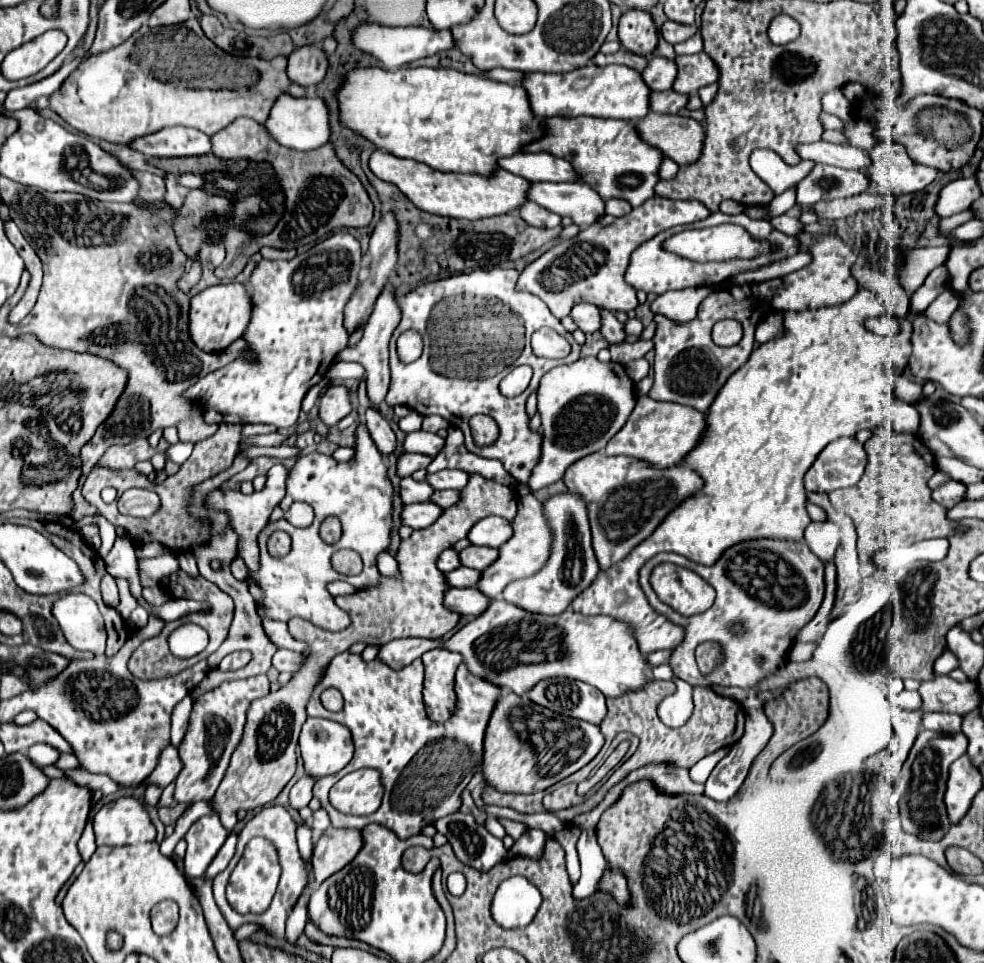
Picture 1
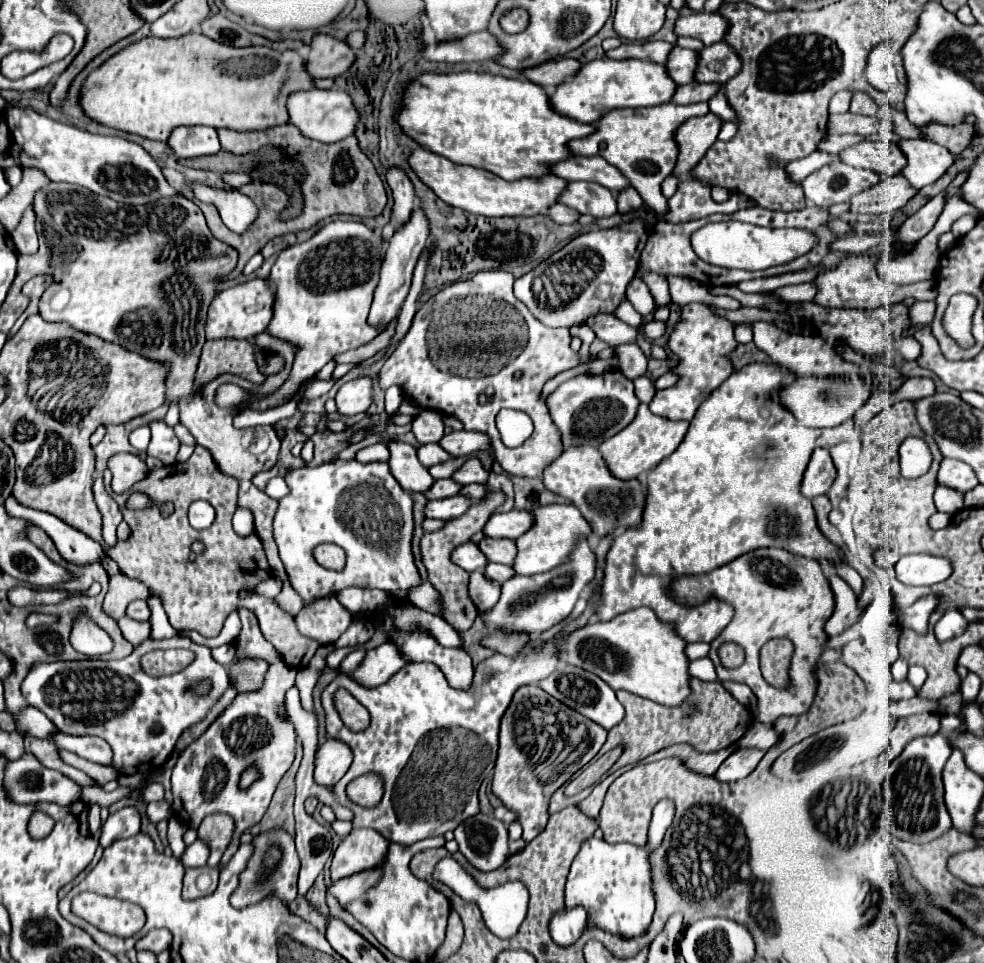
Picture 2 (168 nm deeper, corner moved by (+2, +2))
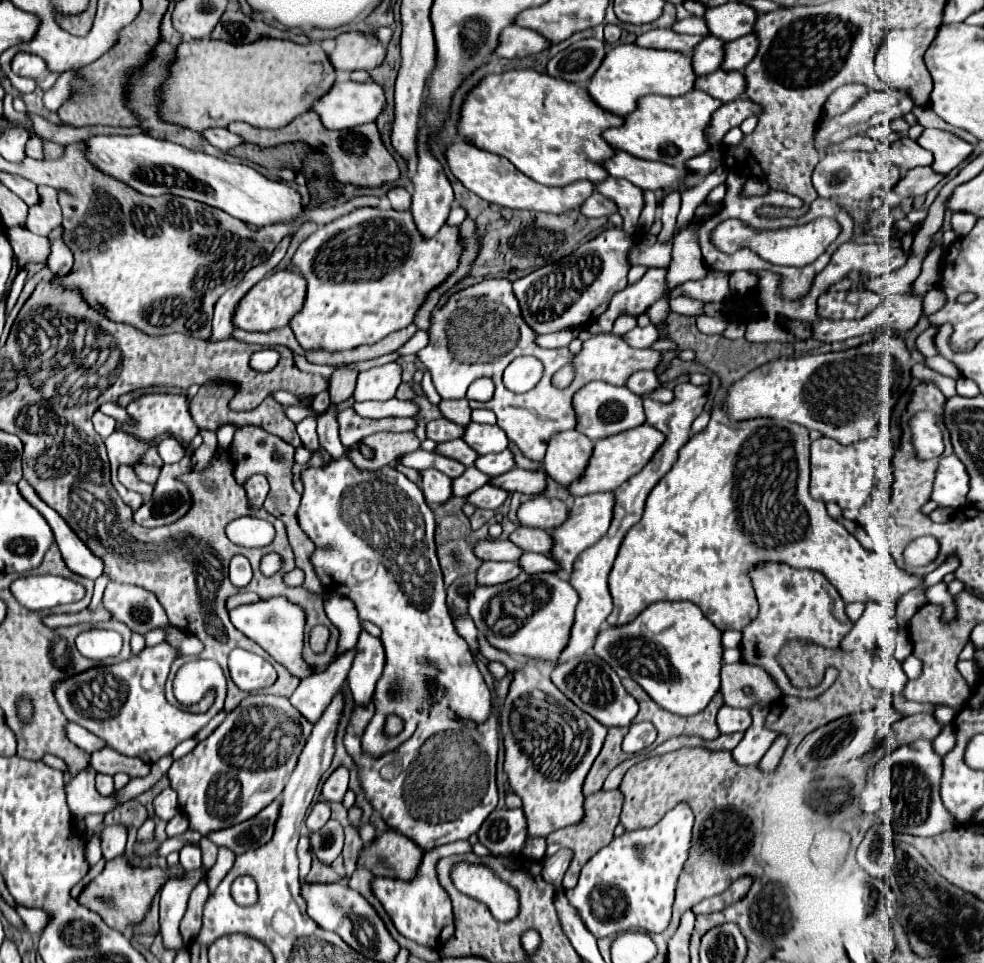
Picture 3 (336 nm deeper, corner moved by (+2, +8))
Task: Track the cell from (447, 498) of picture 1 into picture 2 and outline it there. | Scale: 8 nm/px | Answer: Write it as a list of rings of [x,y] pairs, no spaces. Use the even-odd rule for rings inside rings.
[[[468,484],[462,488],[460,494],[468,496],[472,500],[482,500],[486,496],[486,492],[488,492],[488,484]]]

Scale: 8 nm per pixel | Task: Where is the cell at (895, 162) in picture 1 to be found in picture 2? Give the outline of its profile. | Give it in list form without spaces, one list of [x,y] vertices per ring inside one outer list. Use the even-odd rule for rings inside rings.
[[[900,140],[900,148],[908,158],[908,166],[902,170],[902,174],[918,190],[934,184],[956,160],[948,148],[930,140]]]

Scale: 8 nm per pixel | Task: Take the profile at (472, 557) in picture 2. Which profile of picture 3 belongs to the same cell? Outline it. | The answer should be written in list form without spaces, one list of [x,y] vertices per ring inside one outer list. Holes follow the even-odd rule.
[[[478,540],[474,544],[474,554],[484,562],[488,560],[506,562],[506,560],[520,558],[520,548],[508,540]]]

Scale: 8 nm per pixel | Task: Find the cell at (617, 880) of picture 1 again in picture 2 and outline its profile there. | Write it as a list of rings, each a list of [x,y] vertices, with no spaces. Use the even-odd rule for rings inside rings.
[[[664,798],[654,808],[654,830],[648,834],[644,846],[636,844],[610,844],[600,838],[586,840],[572,862],[568,882],[566,882],[566,910],[582,906],[588,914],[588,924],[600,930],[610,930],[610,934],[634,938],[648,932],[652,916],[656,910],[656,898],[652,890],[652,866],[650,856],[662,844],[666,830],[674,822],[674,800]]]

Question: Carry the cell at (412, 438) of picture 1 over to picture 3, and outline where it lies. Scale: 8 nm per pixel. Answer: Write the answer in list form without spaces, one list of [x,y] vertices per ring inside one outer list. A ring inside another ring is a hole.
[[[470,422],[464,426],[462,440],[468,442],[470,448],[474,448],[478,454],[492,454],[492,452],[502,452],[508,448],[508,438],[500,426],[492,424],[476,424]]]

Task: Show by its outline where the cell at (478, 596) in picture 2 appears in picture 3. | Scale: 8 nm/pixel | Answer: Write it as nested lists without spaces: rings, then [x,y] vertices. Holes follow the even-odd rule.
[[[484,562],[476,572],[476,584],[478,586],[504,584],[516,578],[520,572],[522,570],[516,566],[516,562]]]

